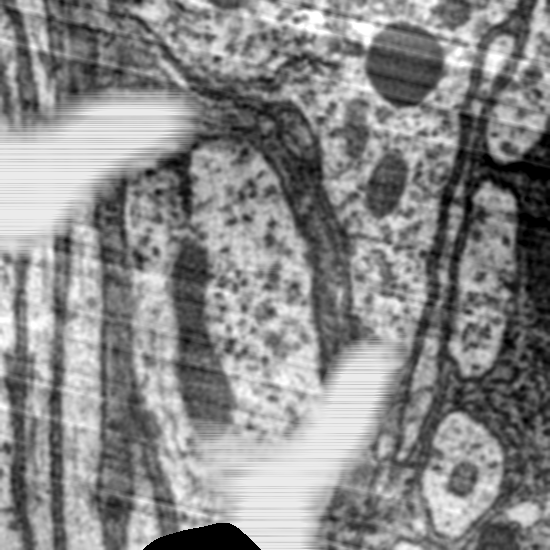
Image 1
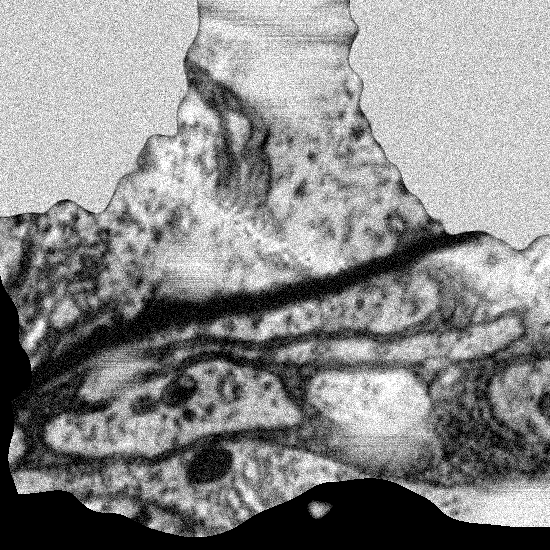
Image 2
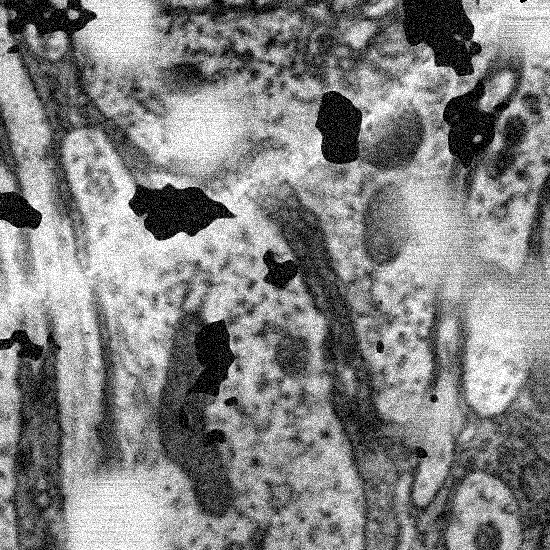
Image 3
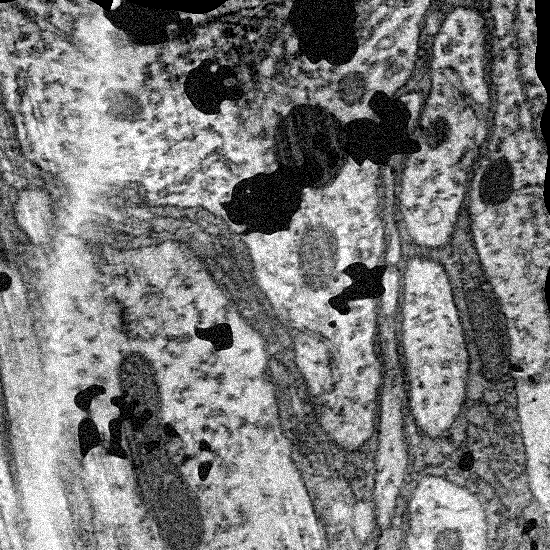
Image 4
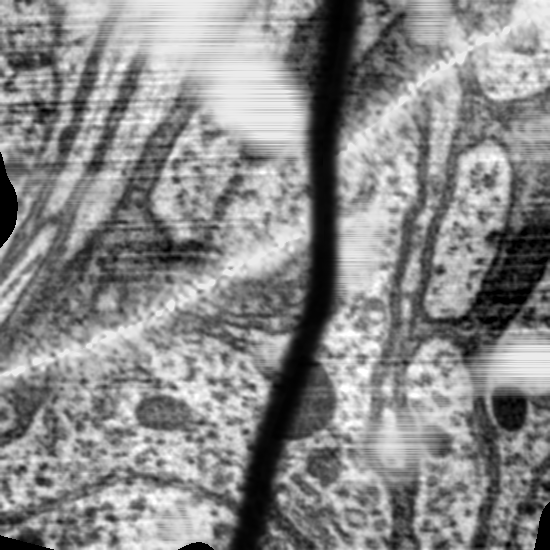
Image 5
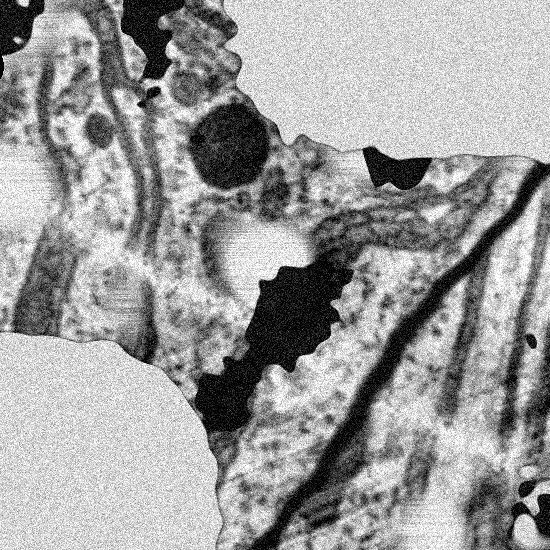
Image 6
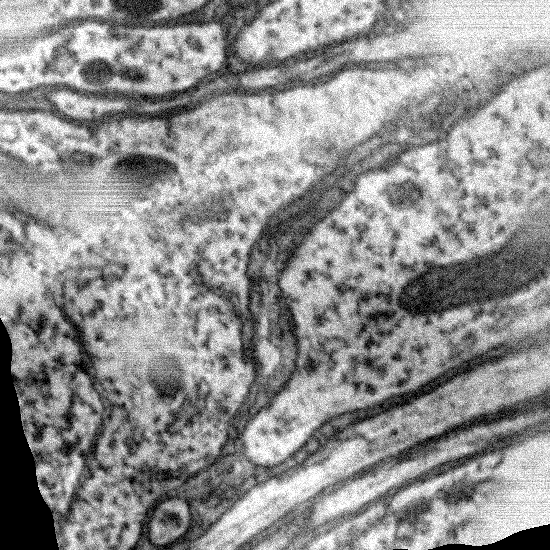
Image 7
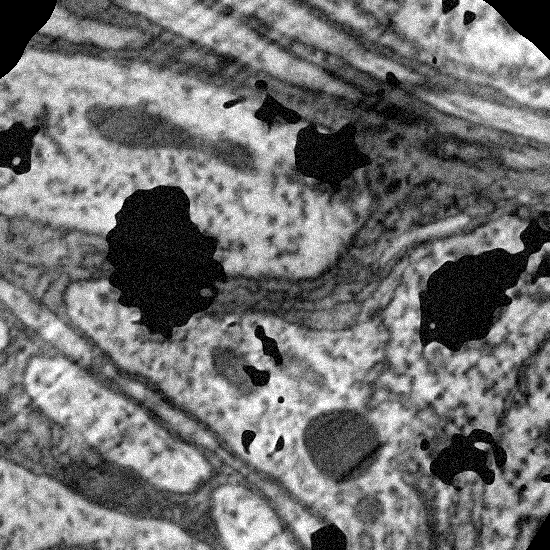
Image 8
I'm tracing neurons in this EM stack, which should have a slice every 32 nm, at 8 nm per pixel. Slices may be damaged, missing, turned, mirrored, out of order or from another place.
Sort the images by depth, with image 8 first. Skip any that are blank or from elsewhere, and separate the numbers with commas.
8, 1, 5, 4, 6, 7, 3, 2

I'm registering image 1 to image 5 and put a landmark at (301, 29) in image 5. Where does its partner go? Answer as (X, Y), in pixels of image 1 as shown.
(176, 375)

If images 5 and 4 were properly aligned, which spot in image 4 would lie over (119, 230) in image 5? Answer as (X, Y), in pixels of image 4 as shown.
(32, 281)

